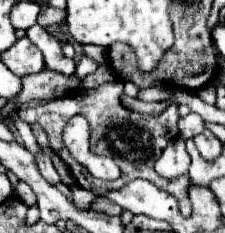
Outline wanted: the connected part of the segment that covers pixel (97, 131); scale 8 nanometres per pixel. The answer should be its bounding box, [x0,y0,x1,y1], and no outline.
[20,86,190,216]

